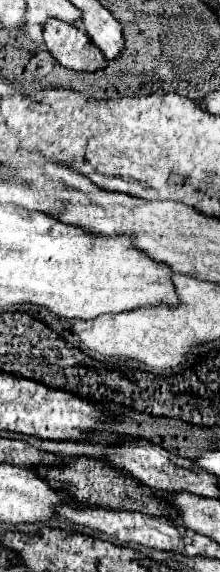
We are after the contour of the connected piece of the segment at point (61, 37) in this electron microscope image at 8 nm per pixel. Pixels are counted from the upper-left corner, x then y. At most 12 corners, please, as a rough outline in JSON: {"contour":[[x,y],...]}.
{"contour":[[64,21],[44,25],[50,55],[66,69],[106,69],[90,37]]}

